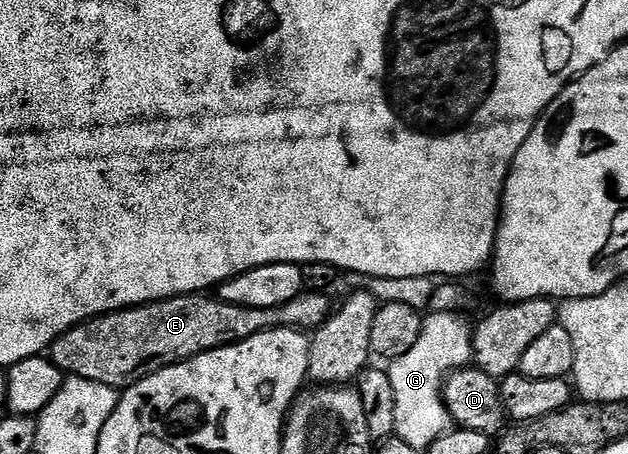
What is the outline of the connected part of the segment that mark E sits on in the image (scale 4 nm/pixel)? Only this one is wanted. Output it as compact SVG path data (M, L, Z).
M310 290L300 292L297 298L276 308L237 306L220 300L215 294L174 296L84 320L52 342L49 358L67 376L126 390L170 364L180 364L194 356L239 344L271 328L314 330L326 322L332 311L329 297Z

